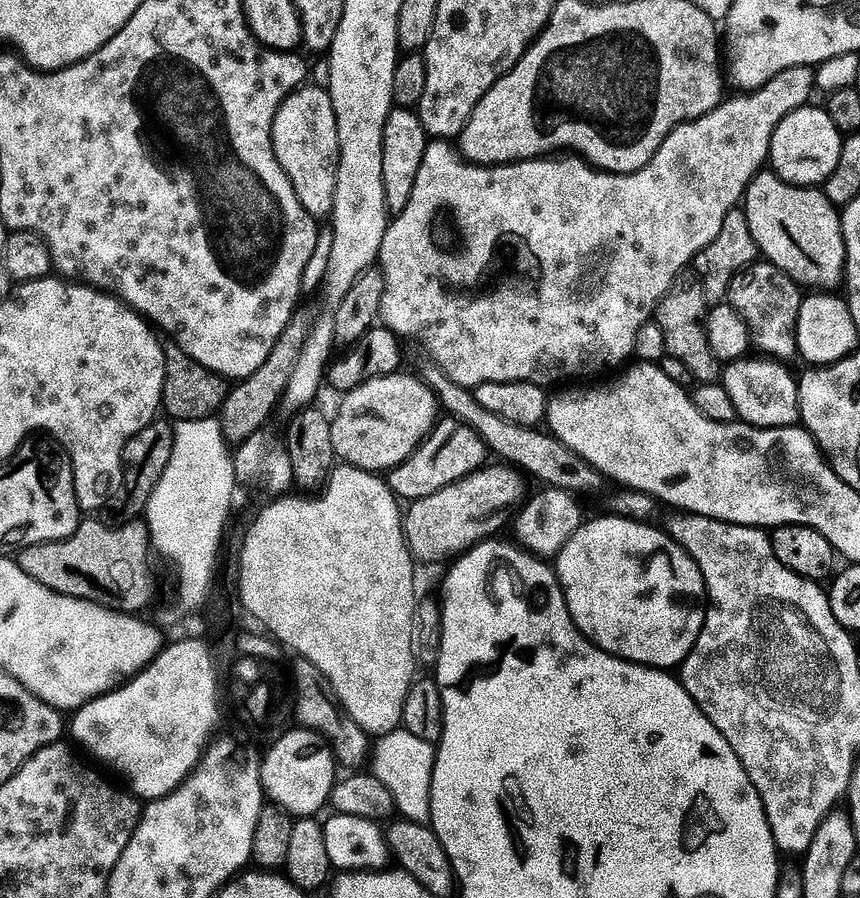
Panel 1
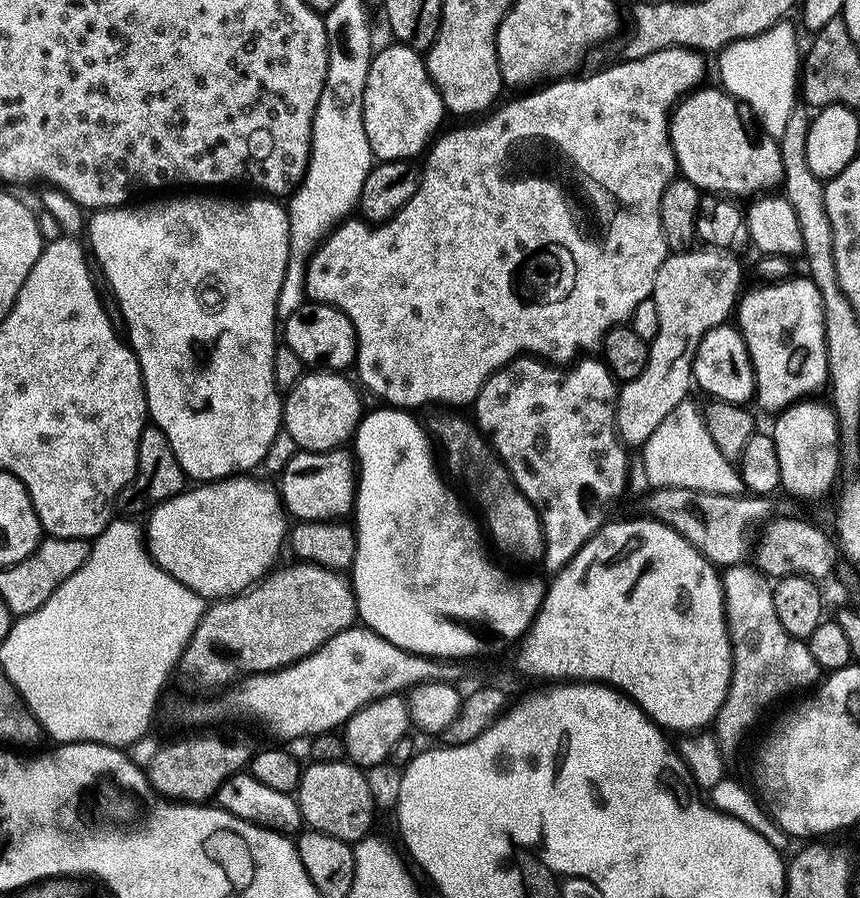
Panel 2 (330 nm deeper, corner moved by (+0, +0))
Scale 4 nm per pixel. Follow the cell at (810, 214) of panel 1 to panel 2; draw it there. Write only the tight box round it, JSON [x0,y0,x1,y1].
[670,87,785,198]

